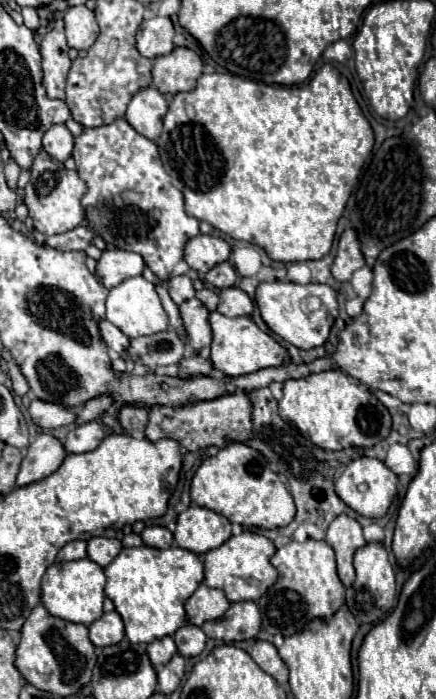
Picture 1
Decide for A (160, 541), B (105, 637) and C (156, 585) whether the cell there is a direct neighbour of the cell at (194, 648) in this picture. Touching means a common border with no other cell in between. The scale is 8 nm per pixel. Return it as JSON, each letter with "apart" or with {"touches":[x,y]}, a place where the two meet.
{"A":"apart","B":"apart","C":{"touches":[178,629]}}

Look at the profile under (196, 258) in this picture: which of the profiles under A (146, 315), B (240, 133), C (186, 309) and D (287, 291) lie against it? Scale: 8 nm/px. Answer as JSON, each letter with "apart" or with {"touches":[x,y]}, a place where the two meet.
{"A":"apart","B":{"touches":[222,235]},"C":"apart","D":"apart"}

